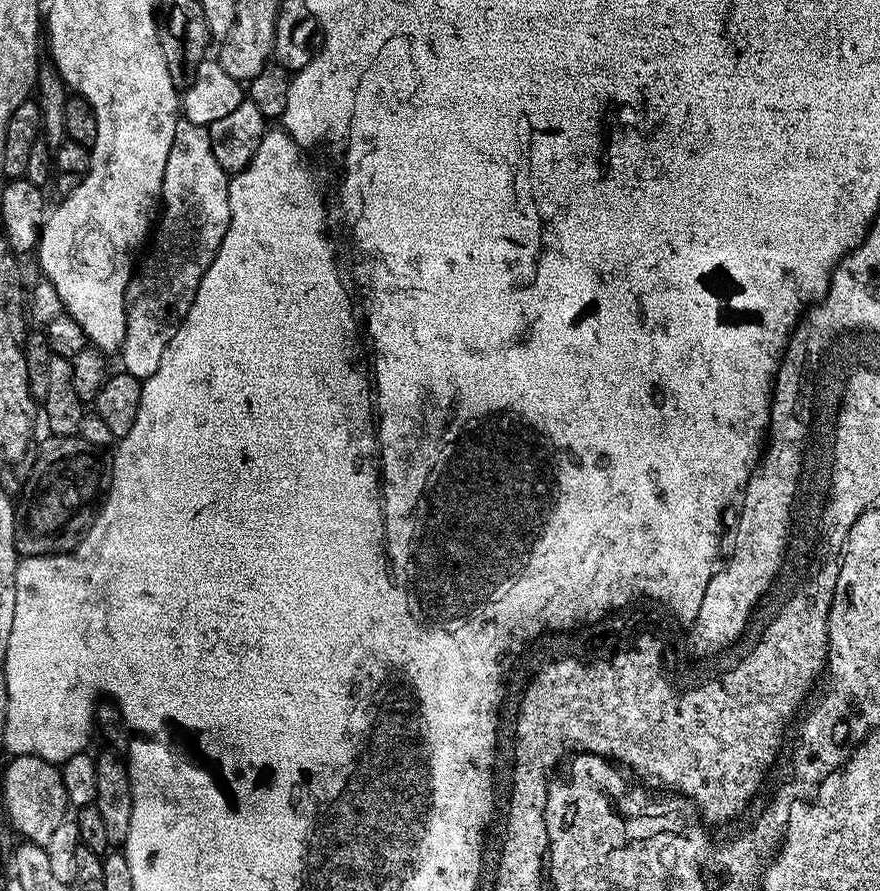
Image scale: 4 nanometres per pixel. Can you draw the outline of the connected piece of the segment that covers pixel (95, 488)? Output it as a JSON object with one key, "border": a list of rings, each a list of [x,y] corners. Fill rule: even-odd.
{"border":[[[79,434],[74,436],[53,436],[49,435],[47,437],[48,440],[39,441],[38,447],[34,452],[34,459],[32,461],[32,469],[30,470],[30,474],[28,475],[28,481],[24,483],[22,486],[22,491],[18,496],[18,503],[16,504],[16,551],[19,553],[21,557],[26,556],[61,556],[64,552],[72,552],[79,546],[81,540],[84,538],[85,529],[91,525],[94,519],[94,513],[98,508],[98,501],[101,499],[102,492],[101,489],[105,487],[106,484],[106,460],[104,464],[104,460],[99,451],[90,446],[88,442],[83,440]]]}

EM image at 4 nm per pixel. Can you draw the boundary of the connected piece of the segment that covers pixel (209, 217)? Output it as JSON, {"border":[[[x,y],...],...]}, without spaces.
{"border":[[[181,123],[174,134],[170,154],[166,158],[166,174],[162,178],[160,191],[162,211],[154,228],[156,245],[143,253],[138,267],[133,271],[132,280],[128,283],[124,299],[125,334],[123,342],[120,343],[118,359],[124,363],[121,364],[123,371],[129,372],[135,380],[148,380],[150,374],[158,370],[170,338],[174,338],[178,326],[186,318],[198,294],[198,286],[206,270],[214,262],[222,246],[222,238],[226,238],[226,230],[230,226],[229,179],[229,173],[224,171],[218,158],[214,158],[207,127],[202,124]]]}

